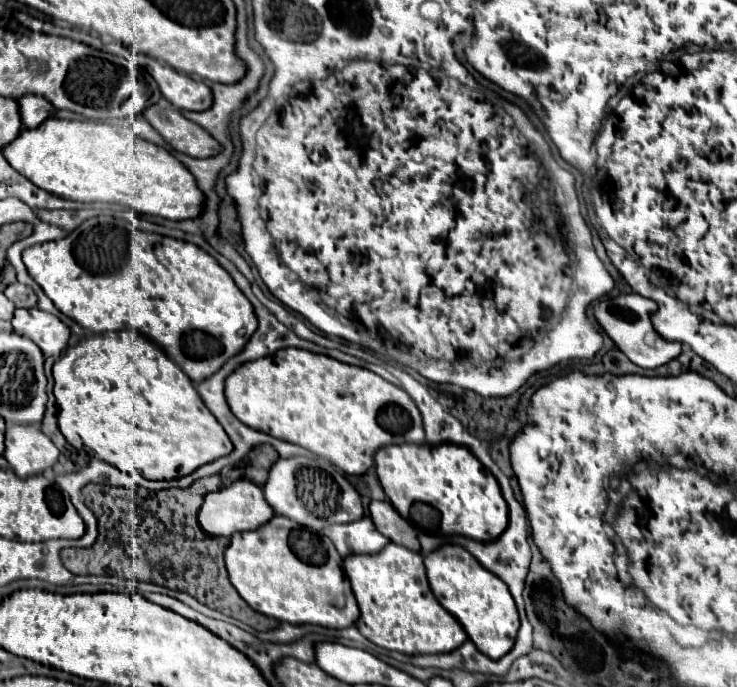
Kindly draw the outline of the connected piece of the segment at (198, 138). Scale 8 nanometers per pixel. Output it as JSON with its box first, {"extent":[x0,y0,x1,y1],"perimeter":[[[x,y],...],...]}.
{"extent":[146,105,222,157],"perimeter":[[[152,105],[146,111],[146,121],[164,137],[164,141],[190,157],[212,157],[222,151],[220,143],[208,135],[200,125],[188,121],[180,111],[176,109],[162,109],[160,105]]]}

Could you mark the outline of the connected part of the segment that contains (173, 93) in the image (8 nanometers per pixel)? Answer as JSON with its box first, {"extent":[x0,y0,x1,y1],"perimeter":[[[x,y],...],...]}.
{"extent":[144,59,212,111],"perimeter":[[[144,59],[144,67],[156,79],[162,95],[174,107],[186,111],[206,111],[212,107],[212,91],[206,83],[194,81],[192,77],[182,75],[154,59]]]}

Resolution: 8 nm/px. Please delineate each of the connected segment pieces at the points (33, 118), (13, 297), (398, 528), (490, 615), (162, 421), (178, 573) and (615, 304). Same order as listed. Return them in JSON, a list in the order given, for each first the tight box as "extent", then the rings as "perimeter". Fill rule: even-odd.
[{"extent":[18,95,56,129],"perimeter":[[[24,95],[22,99],[18,99],[18,105],[22,121],[28,129],[40,127],[46,119],[54,117],[56,113],[56,107],[52,107],[52,103],[48,103],[44,97],[38,95]]]},{"extent":[4,281,36,309],"perimeter":[[[18,281],[12,283],[12,285],[8,285],[6,291],[4,291],[4,295],[6,295],[16,307],[26,307],[26,309],[36,307],[36,295],[34,295],[34,291],[32,291],[30,287],[18,283]]]},{"extent":[370,501,420,551],"perimeter":[[[372,501],[370,503],[370,517],[376,529],[396,545],[404,545],[412,551],[420,551],[420,543],[412,525],[398,515],[398,511],[388,501]]]},{"extent":[424,545,520,659],"perimeter":[[[442,545],[434,549],[424,557],[424,565],[436,599],[462,623],[478,651],[490,659],[504,657],[514,647],[520,627],[518,611],[506,583],[500,583],[496,575],[488,575],[488,571],[484,571],[484,567],[460,545]]]},{"extent":[52,329,232,481],"perimeter":[[[134,329],[84,337],[78,345],[68,347],[54,363],[52,375],[58,405],[58,427],[66,441],[124,473],[140,473],[152,481],[176,479],[232,451],[226,431],[208,407],[204,407],[184,371],[180,371],[180,367],[152,339]]]},{"extent":[60,475,278,631],"perimeter":[[[218,475],[194,481],[186,489],[168,489],[134,497],[126,487],[90,483],[84,489],[84,503],[94,511],[98,519],[98,539],[88,549],[62,549],[60,559],[68,571],[76,575],[120,575],[138,581],[152,581],[176,591],[186,591],[210,609],[222,611],[256,631],[270,631],[278,627],[278,621],[256,613],[232,587],[224,567],[226,537],[212,537],[198,525],[198,509],[204,493],[218,491],[222,487]],[[148,495],[152,495],[152,509],[148,507]]]},{"extent":[594,293,682,369],"perimeter":[[[630,293],[630,295],[618,295],[612,299],[596,301],[594,319],[632,363],[636,363],[638,367],[644,367],[644,369],[656,369],[660,365],[666,365],[670,359],[678,357],[682,351],[680,343],[670,343],[670,341],[662,339],[660,335],[656,335],[652,321],[650,321],[650,311],[656,311],[656,309],[658,307],[652,299]]]}]

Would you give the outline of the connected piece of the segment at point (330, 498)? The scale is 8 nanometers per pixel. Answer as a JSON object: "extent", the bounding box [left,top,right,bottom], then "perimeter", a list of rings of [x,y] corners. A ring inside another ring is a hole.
{"extent":[264,457,364,531],"perimeter":[[[320,457],[278,459],[270,469],[268,483],[264,485],[264,497],[278,515],[288,515],[314,531],[322,531],[334,523],[352,523],[364,515],[358,491],[348,483],[338,467]]]}

